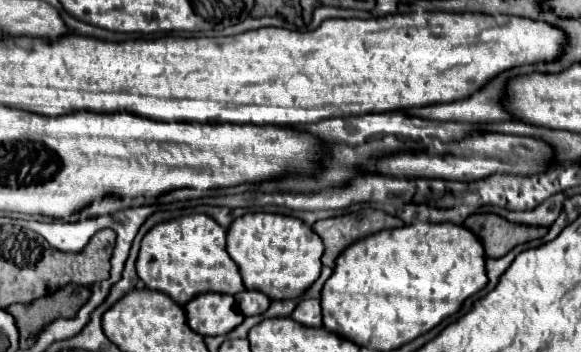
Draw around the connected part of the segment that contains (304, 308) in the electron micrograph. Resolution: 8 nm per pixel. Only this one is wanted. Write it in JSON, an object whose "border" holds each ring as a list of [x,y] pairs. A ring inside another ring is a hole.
{"border":[[[301,299],[297,309],[291,313],[291,319],[305,327],[321,327],[321,305],[319,299]]]}

